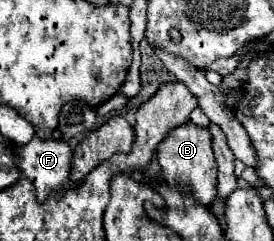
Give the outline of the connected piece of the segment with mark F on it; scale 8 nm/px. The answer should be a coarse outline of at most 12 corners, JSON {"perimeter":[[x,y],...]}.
{"perimeter":[[64,140],[16,146],[16,166],[38,202],[68,178],[72,150]]}

